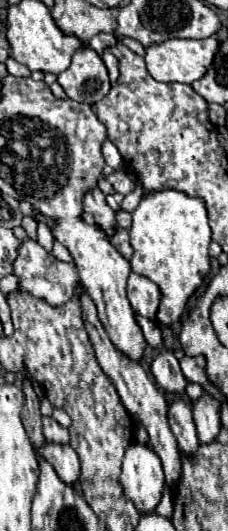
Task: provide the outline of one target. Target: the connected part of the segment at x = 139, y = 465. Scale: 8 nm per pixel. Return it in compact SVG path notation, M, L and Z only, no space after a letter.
M130 444L122 458L120 486L140 514L154 512L164 490L164 470L152 448Z

